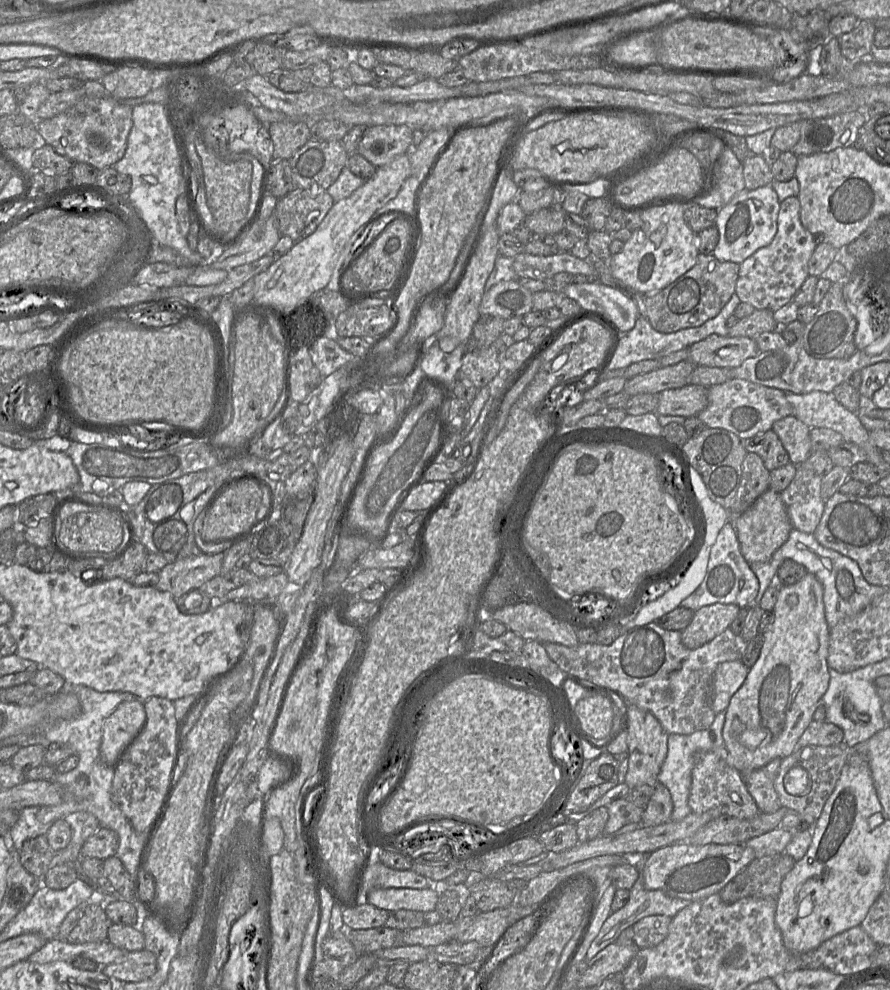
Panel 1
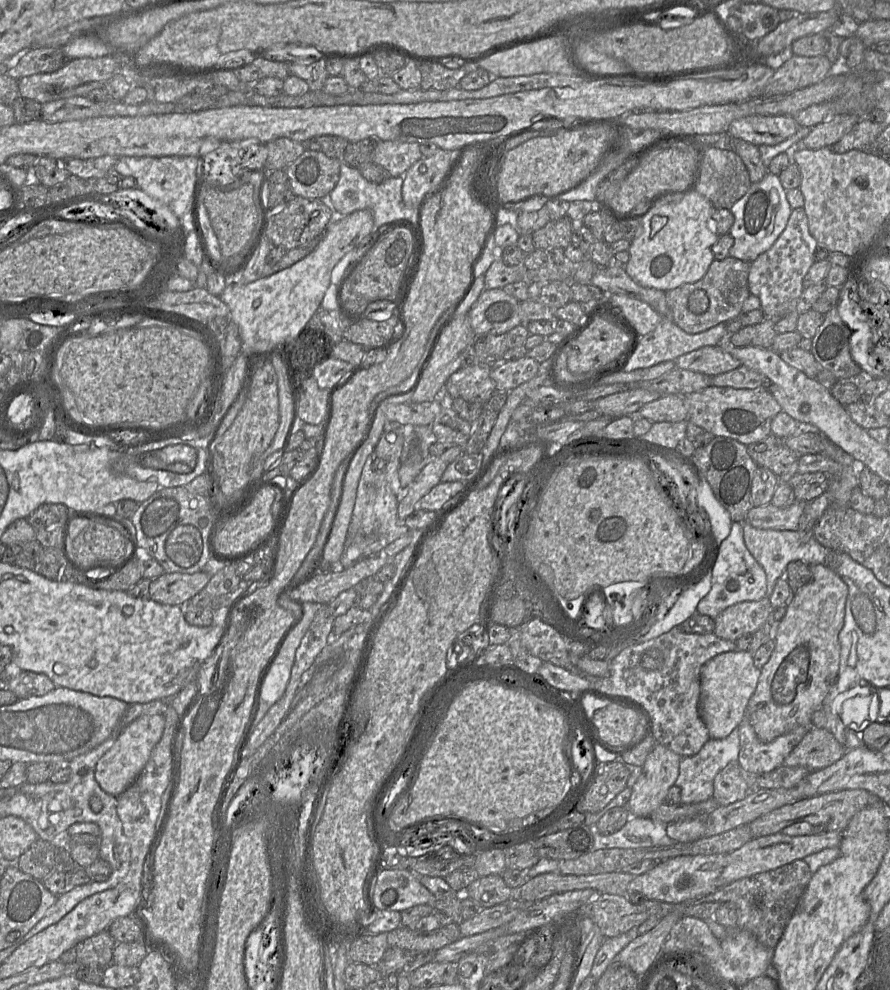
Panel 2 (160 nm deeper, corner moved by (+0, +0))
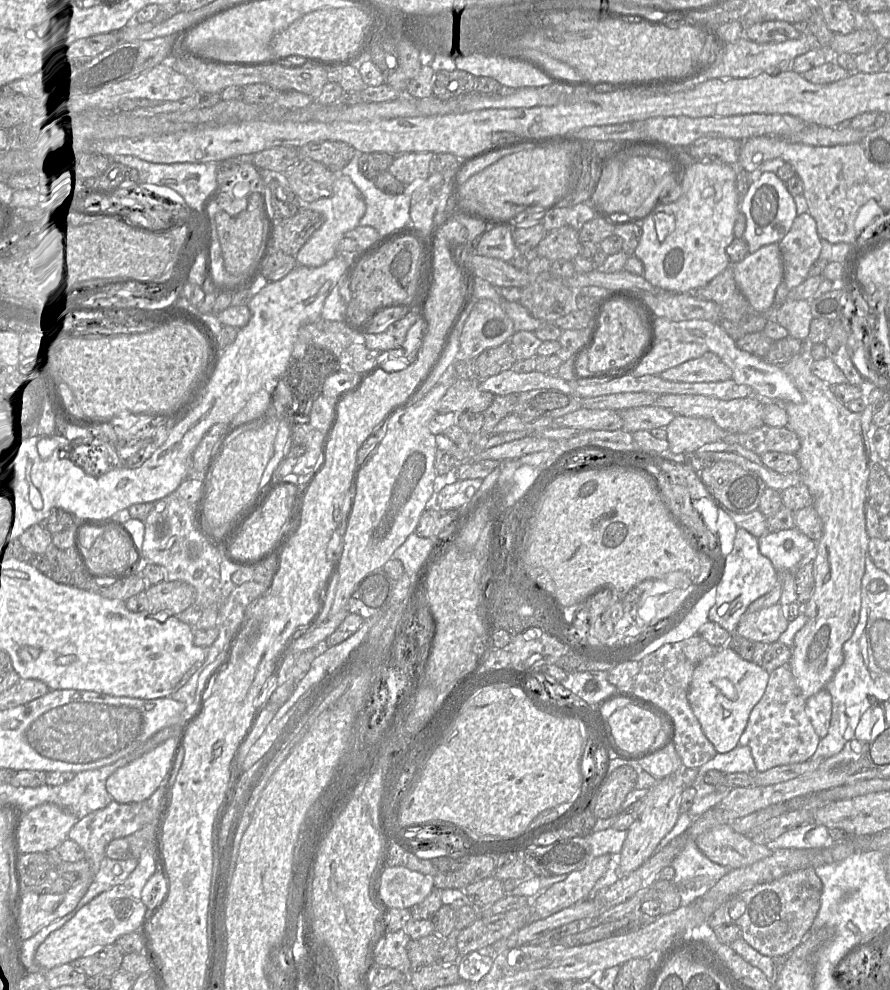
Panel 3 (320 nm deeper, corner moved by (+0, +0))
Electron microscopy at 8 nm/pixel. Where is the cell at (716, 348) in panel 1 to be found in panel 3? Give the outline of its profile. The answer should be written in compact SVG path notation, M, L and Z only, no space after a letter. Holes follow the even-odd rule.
M708 351L699 358L663 371L659 376L672 382L720 382L732 379L732 370L717 355Z

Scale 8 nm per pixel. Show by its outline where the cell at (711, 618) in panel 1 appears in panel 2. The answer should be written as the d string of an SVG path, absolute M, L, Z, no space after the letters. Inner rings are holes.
M770 599L744 601L723 610L715 619L713 634L717 637L736 641L743 635L753 634L768 620L774 608Z

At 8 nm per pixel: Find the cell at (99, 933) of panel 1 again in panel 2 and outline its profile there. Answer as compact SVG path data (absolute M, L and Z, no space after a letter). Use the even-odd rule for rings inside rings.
M108 930L79 942L74 948L76 963L88 968L105 968L113 961L115 941Z

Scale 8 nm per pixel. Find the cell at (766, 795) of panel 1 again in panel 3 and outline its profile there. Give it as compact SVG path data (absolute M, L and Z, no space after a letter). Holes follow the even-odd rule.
M788 664L769 673L765 693L750 713L739 745L751 750L757 772L787 764L802 763L812 758L820 737L806 713L806 701Z

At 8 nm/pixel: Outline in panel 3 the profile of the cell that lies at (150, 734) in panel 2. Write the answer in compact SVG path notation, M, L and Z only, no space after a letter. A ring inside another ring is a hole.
M170 737L154 749L119 767L112 773L105 784L112 800L120 804L139 803L146 801L159 787L162 792L174 746L175 737Z

